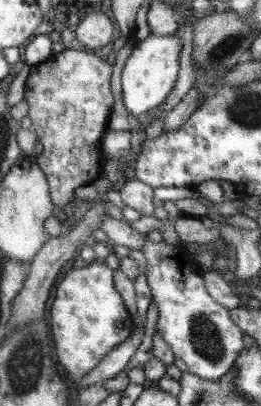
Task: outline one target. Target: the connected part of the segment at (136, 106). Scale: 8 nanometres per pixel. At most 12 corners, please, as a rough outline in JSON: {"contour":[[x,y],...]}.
{"contour":[[175,34],[135,40],[120,76],[134,117],[158,106],[180,66]]}

